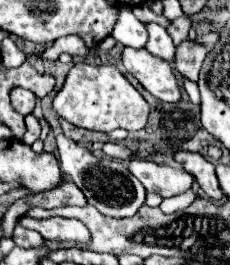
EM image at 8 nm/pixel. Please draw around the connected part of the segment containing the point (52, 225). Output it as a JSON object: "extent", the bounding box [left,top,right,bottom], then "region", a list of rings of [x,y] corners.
{"extent":[20,216,90,244],"region":[[[24,216],[20,220],[24,228],[38,230],[44,240],[48,242],[78,242],[78,244],[88,244],[90,242],[90,232],[88,228],[76,220],[76,218],[48,218],[48,220],[34,220]]]}

